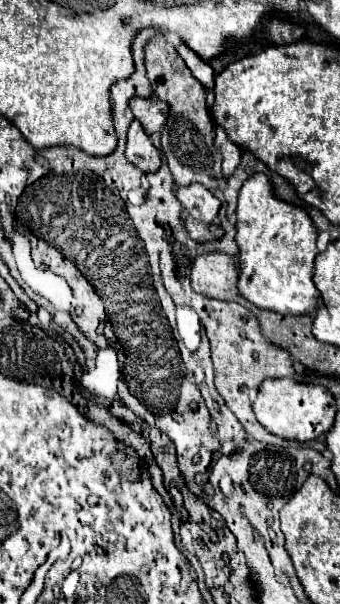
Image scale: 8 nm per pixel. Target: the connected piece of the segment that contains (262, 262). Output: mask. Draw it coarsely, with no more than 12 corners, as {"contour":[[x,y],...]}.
{"contour":[[267,176],[239,190],[237,290],[289,316],[323,306],[317,230]]}

